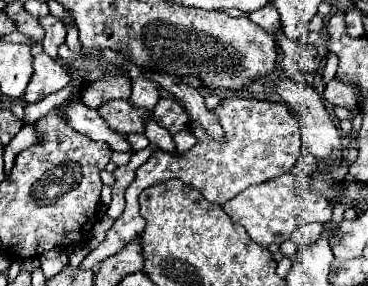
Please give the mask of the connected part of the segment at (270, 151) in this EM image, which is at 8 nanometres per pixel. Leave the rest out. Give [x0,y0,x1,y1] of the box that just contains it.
[79,99,303,269]

